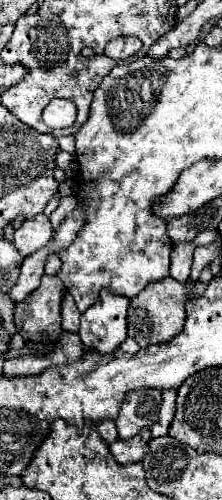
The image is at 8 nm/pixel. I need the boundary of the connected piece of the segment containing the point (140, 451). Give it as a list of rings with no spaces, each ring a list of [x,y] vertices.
[[[141,430],[137,436],[133,436],[129,440],[115,440],[113,444],[109,444],[109,450],[119,464],[133,464],[133,462],[141,462],[145,458],[149,440],[151,440],[149,430]]]

